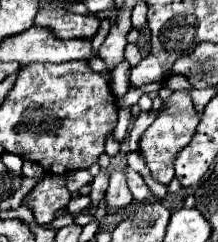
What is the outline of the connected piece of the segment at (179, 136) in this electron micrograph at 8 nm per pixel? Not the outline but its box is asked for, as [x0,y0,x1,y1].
[140,91,200,185]

